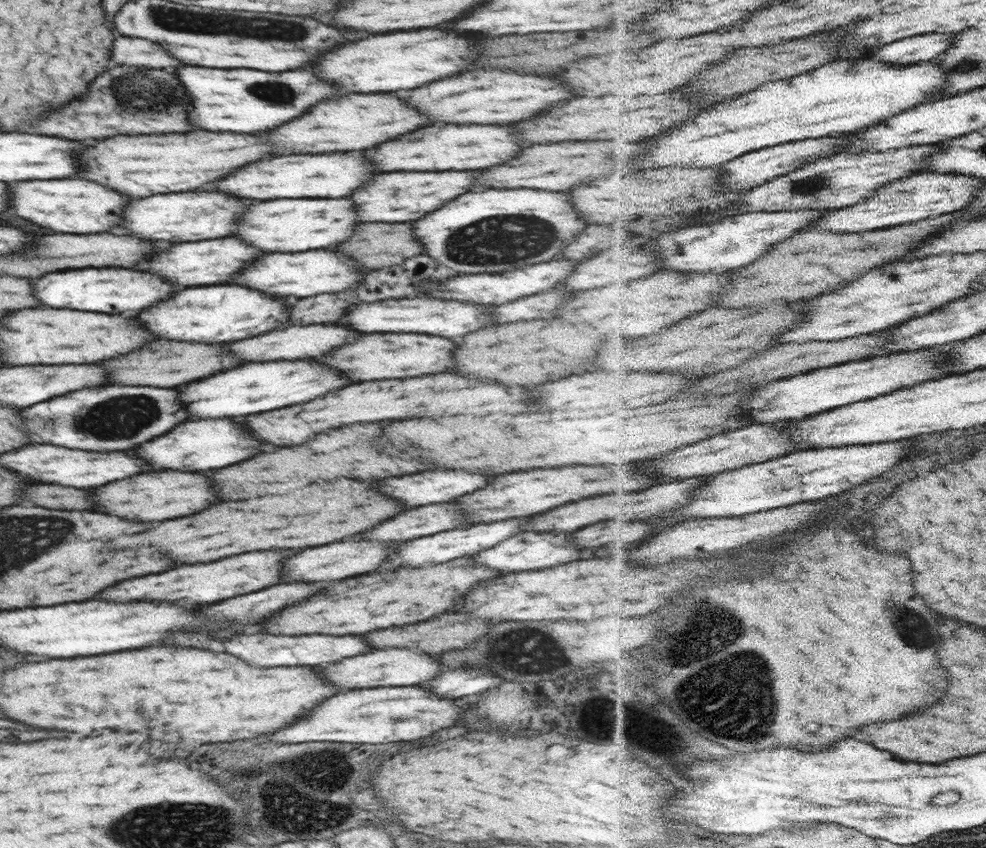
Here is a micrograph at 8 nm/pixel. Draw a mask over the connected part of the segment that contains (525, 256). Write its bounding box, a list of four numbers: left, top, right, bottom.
[414,190,586,274]

